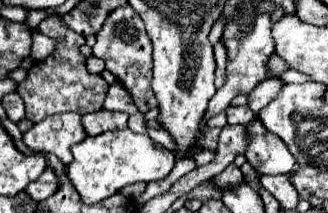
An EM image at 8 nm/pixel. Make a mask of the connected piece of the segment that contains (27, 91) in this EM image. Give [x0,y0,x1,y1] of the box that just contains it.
[19,16,107,122]

